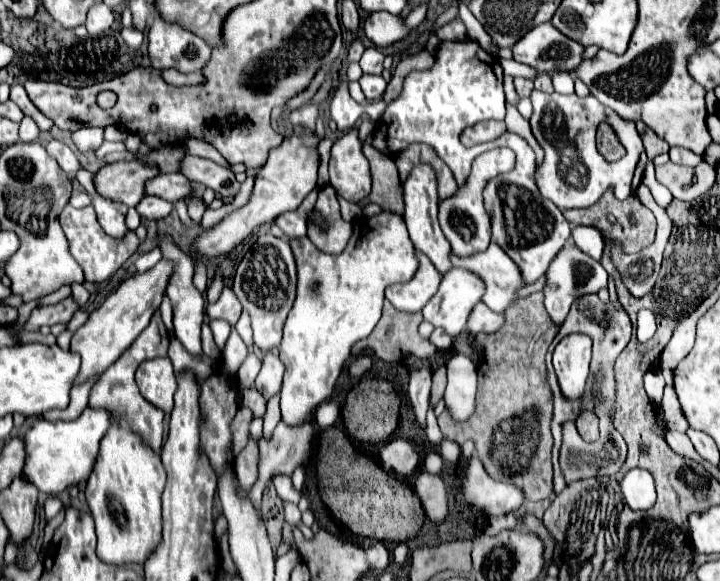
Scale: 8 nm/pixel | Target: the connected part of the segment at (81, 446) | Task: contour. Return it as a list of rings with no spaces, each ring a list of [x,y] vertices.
[[[85,408],[81,416],[71,422],[47,422],[37,418],[33,428],[25,434],[27,462],[23,476],[49,496],[57,496],[73,484],[87,482],[99,454],[99,442],[111,428],[113,418],[107,408]]]

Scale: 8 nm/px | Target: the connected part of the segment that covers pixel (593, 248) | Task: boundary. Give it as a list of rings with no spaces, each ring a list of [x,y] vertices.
[[[575,226],[571,232],[577,248],[581,248],[585,254],[589,254],[595,260],[601,260],[605,250],[605,236],[595,226]]]

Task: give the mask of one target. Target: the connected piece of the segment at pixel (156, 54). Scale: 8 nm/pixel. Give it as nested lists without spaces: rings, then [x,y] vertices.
[[[155,18],[149,30],[149,60],[153,68],[201,72],[209,58],[211,48],[199,36],[175,24],[167,24],[161,18]]]

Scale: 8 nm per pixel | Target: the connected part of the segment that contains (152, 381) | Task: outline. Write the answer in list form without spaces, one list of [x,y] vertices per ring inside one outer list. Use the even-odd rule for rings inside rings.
[[[153,358],[139,366],[137,386],[141,396],[163,412],[171,412],[173,394],[177,390],[177,378],[169,358]]]

